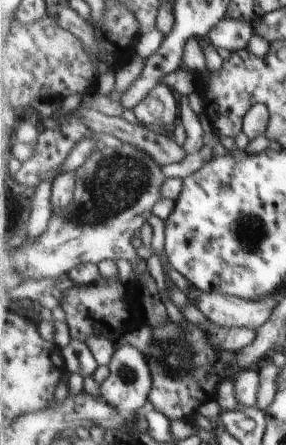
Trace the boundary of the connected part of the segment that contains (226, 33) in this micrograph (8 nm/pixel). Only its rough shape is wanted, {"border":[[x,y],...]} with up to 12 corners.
{"border":[[226,17],[210,31],[216,48],[246,50],[253,24]]}

